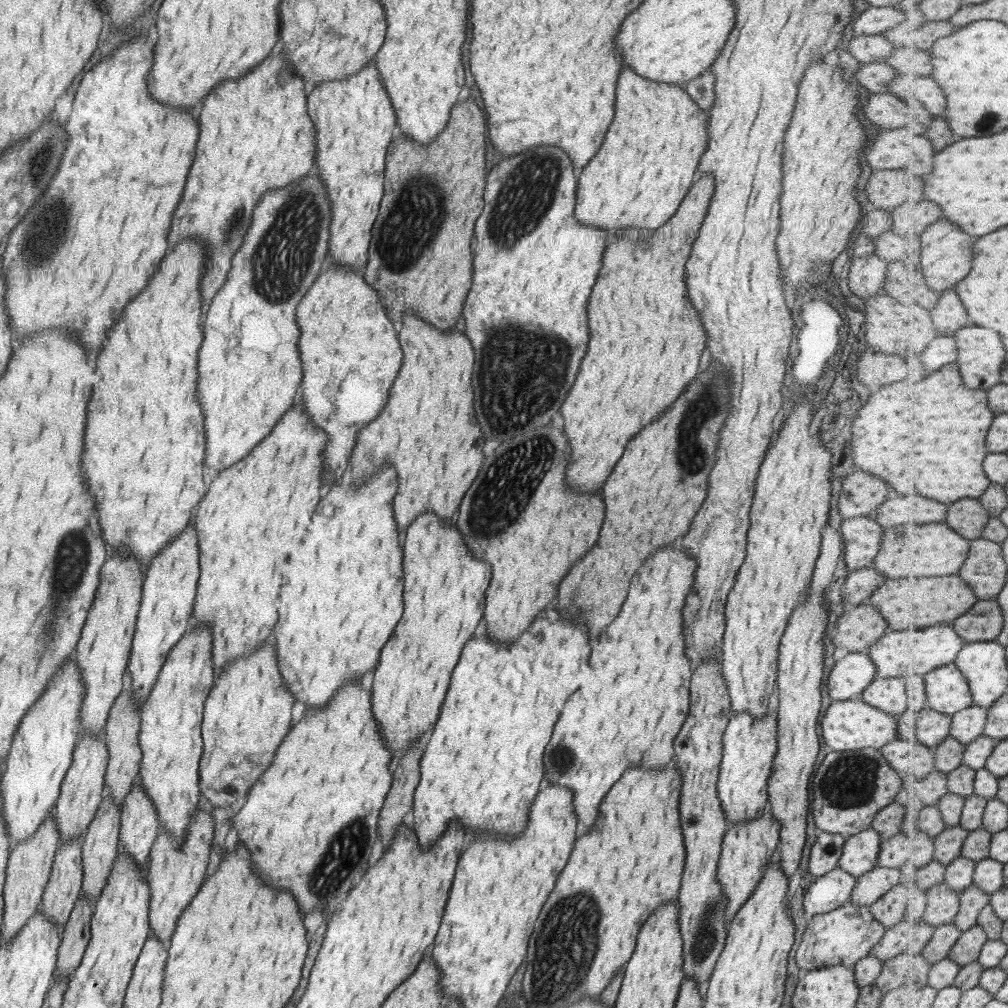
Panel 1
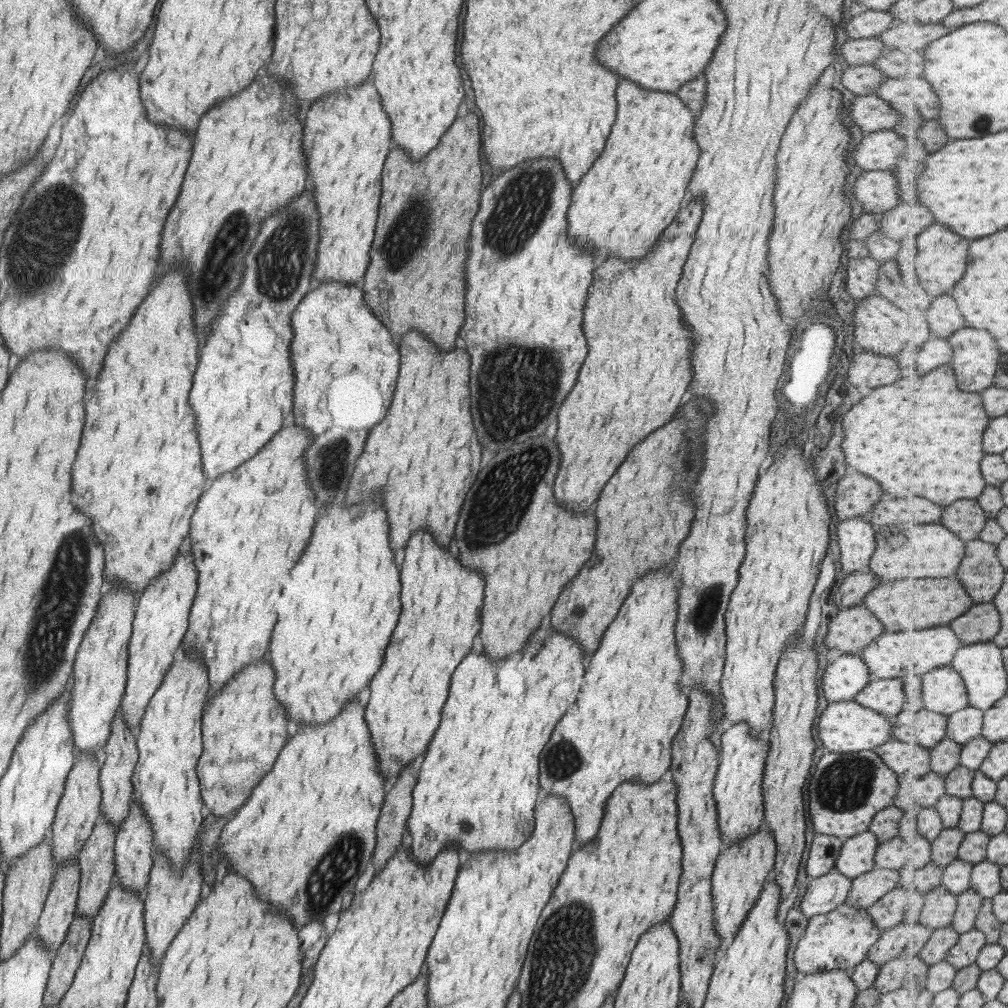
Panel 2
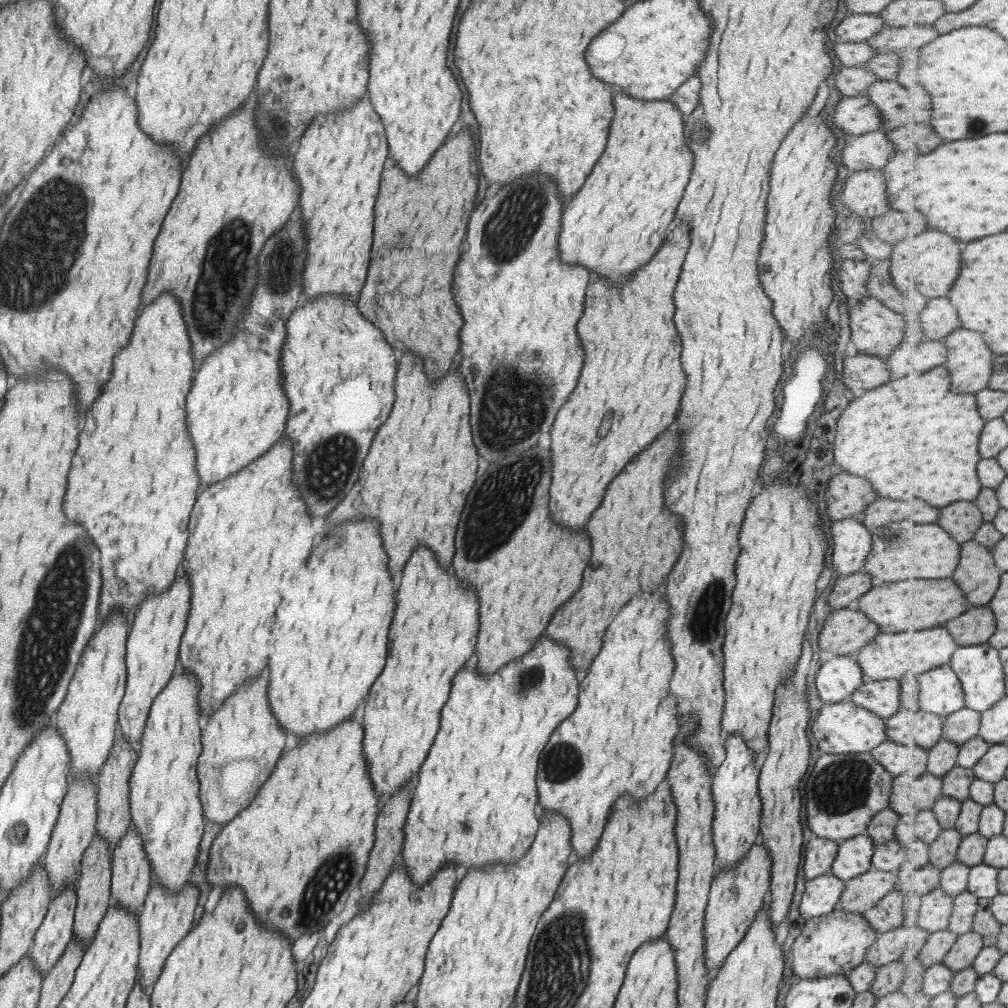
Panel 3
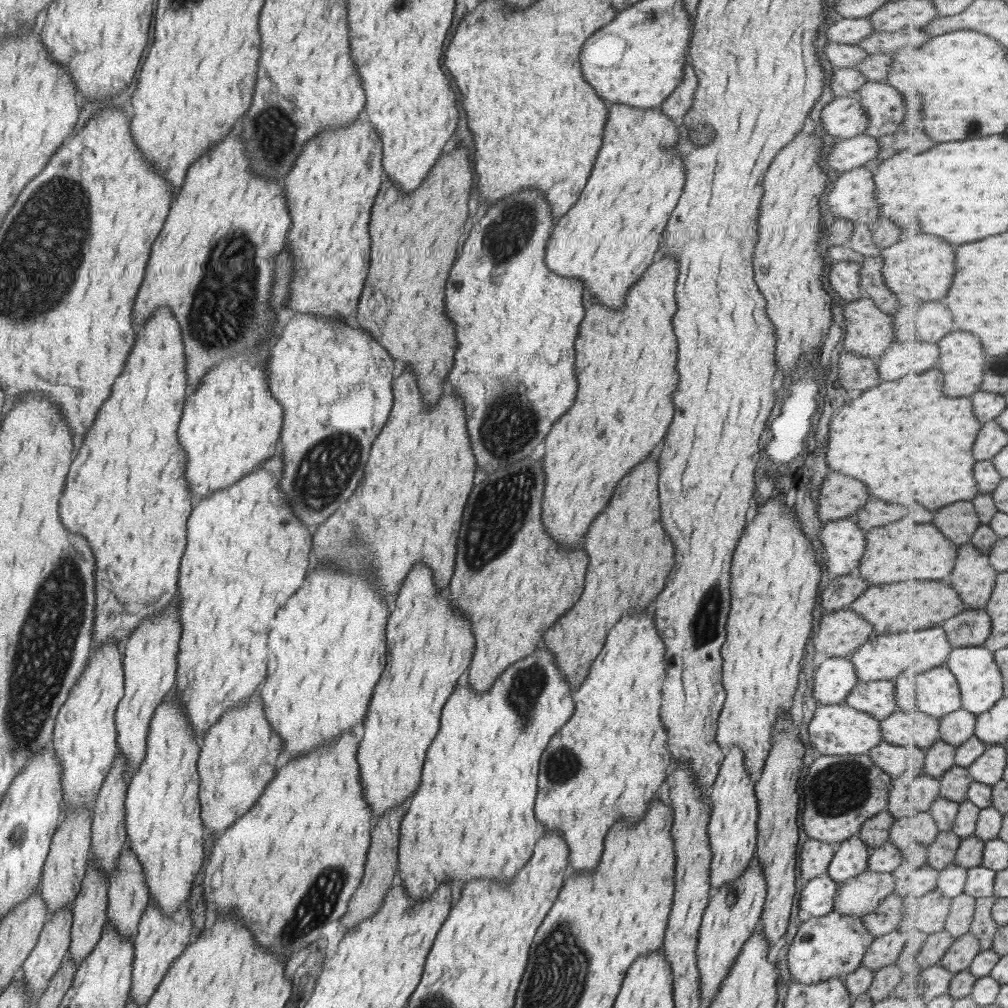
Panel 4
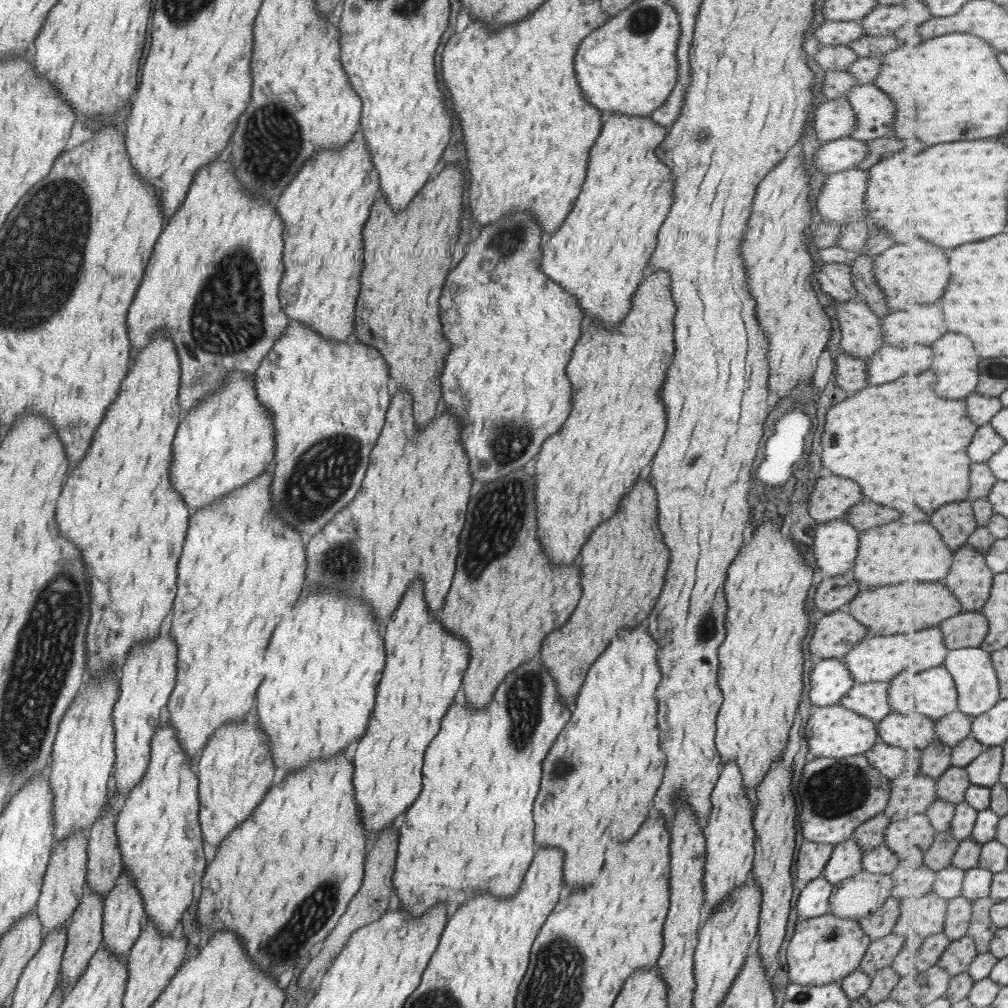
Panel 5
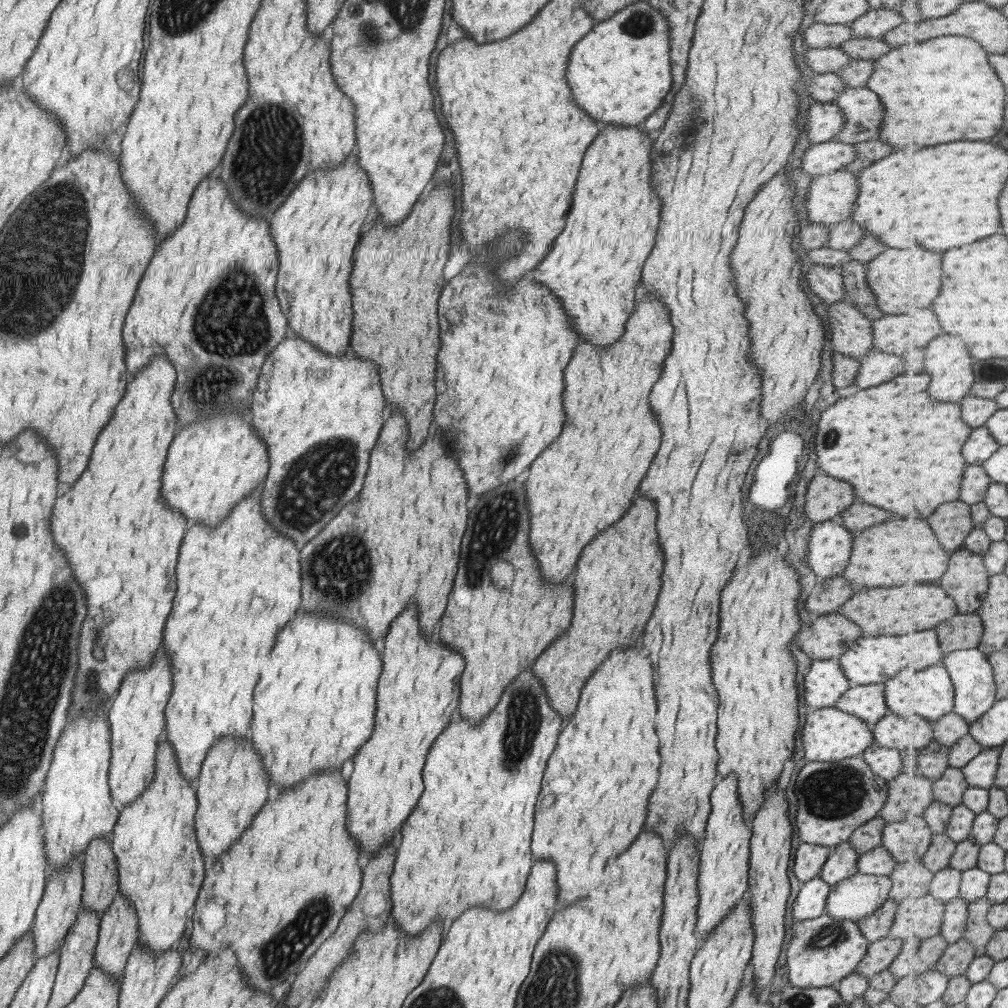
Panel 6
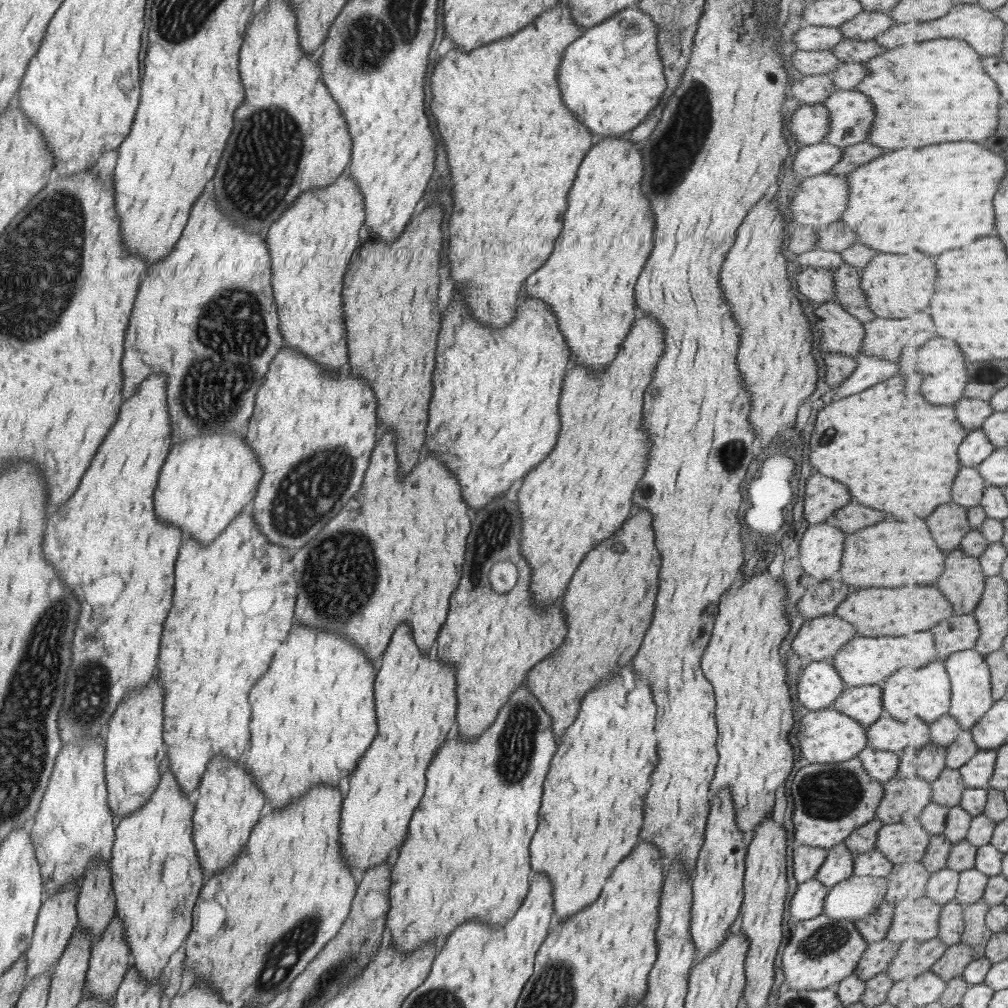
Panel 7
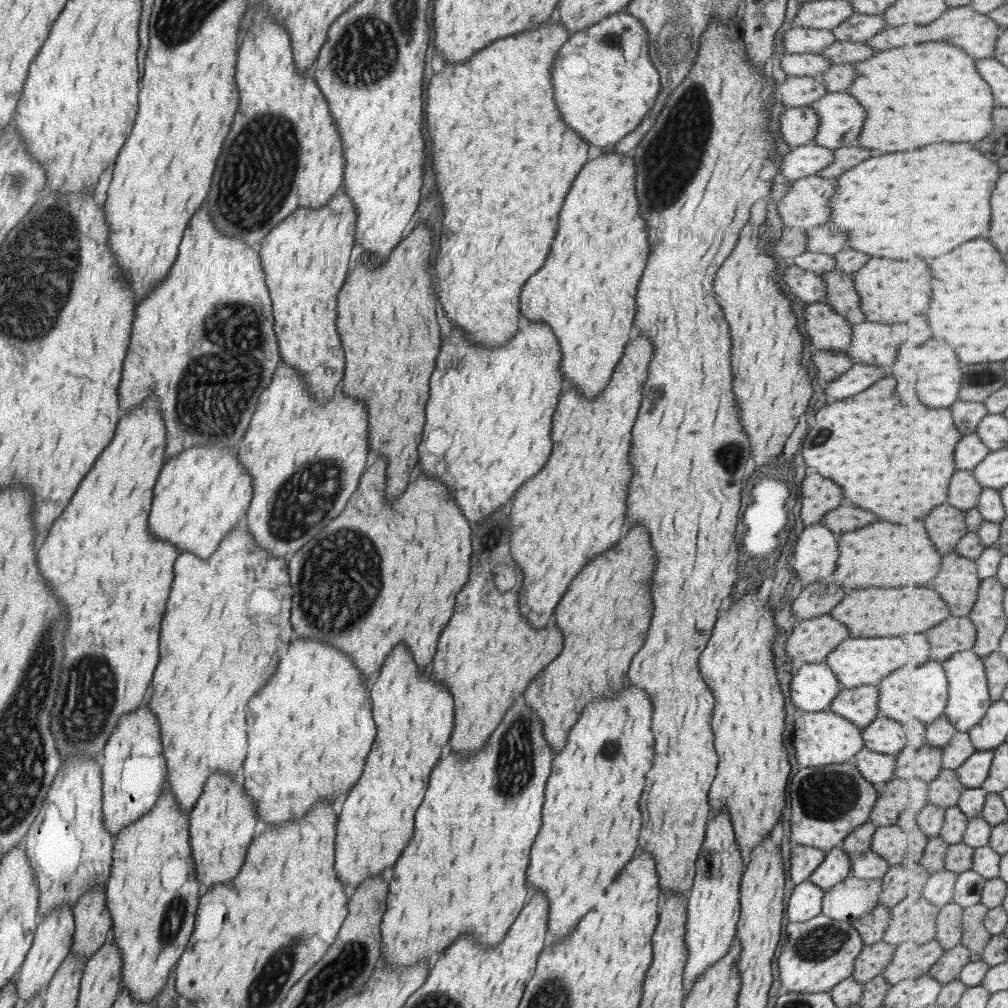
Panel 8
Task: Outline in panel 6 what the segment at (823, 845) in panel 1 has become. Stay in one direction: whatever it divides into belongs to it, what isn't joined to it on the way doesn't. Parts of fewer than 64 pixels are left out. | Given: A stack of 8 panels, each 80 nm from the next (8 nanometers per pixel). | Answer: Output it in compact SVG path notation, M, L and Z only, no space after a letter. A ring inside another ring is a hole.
M802 843L793 852L793 876L803 883L820 874L822 864L827 860L831 848Z

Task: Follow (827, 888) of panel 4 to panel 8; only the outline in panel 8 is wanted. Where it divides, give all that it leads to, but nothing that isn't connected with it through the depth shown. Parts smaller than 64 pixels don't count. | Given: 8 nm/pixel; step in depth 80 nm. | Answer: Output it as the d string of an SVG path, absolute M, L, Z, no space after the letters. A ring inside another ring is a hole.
M808 881L801 882L793 888L787 898L785 916L789 923L805 922L815 918L822 909L823 890Z

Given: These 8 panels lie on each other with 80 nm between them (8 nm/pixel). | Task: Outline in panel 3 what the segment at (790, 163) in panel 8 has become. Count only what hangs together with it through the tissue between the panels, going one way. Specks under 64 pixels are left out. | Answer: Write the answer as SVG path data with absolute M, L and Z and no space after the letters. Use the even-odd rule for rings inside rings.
M872 131L863 135L849 135L839 150L839 162L849 171L881 169L896 154L886 132Z

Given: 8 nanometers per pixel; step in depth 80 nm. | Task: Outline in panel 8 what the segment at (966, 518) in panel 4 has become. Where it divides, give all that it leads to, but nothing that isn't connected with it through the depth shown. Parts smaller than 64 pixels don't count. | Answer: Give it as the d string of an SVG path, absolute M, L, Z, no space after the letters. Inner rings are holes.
M949 502L935 508L925 522L941 554L955 551L959 541L969 533L966 511Z

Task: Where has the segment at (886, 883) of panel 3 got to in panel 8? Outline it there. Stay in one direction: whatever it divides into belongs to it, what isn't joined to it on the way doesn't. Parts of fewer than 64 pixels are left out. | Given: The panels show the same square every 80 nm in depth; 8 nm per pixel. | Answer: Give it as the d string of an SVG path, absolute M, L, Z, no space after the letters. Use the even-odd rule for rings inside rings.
M848 876L823 893L821 913L836 921L851 922L877 906L881 890L882 880Z

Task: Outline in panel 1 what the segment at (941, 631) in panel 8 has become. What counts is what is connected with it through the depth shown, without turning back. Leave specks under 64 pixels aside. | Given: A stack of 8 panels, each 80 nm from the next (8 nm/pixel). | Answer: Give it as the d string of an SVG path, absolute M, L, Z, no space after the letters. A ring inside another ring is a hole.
M995 598L980 599L970 613L957 618L951 625L969 643L995 641L1005 629L1006 616Z

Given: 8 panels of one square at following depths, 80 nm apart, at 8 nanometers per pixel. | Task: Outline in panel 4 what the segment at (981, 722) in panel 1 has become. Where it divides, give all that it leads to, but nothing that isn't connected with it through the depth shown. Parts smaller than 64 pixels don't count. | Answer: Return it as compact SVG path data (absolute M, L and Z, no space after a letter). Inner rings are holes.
M966 708L947 714L940 719L942 739L960 747L976 735L978 718L979 714L975 714Z

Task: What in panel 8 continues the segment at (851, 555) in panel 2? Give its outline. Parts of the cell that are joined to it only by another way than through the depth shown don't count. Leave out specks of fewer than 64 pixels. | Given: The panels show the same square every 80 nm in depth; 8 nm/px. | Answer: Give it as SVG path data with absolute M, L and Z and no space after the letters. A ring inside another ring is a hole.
M821 524L804 527L793 551L792 567L805 586L815 578L825 578L835 568L837 542L835 536Z

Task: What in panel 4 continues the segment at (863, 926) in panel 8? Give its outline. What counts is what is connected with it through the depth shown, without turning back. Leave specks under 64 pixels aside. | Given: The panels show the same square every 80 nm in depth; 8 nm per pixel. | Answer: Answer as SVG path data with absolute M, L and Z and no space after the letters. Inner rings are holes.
M892 892L874 910L860 917L867 932L874 937L880 937L897 930L902 917L902 899Z

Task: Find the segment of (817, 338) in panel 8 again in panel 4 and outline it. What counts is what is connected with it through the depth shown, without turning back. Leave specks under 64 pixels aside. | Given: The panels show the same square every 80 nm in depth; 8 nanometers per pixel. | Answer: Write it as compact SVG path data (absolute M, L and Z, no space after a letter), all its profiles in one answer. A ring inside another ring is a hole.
M855 299L841 303L845 340L841 351L859 357L878 358L895 342L892 308L877 308L872 300Z

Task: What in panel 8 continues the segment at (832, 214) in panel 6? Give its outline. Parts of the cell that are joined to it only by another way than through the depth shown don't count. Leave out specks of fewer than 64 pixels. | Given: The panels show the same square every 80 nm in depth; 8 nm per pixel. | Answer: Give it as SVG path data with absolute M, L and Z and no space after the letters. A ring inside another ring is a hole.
M817 174L799 177L789 182L787 191L776 203L775 212L783 225L808 230L823 223L829 223L828 202L833 193L834 183L829 178L823 178Z

